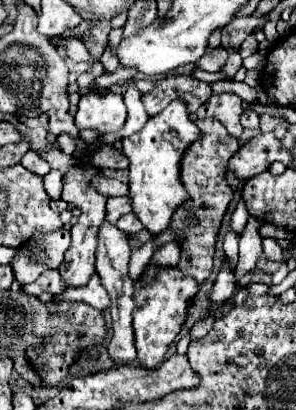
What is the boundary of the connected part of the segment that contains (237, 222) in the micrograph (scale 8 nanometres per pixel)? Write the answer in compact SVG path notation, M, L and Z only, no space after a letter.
M243 198L239 200L239 204L237 204L237 208L233 210L233 216L231 216L231 228L235 230L235 232L243 232L243 228L245 228L245 224L247 224L247 220L249 220L249 212L247 212L247 206L243 204Z

